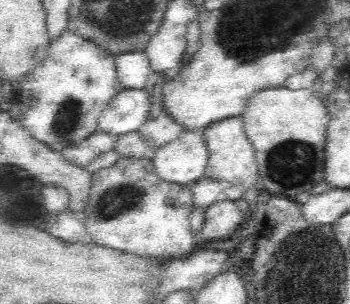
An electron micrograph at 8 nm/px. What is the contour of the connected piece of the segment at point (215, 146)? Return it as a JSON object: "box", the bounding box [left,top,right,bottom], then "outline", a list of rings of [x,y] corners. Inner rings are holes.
{"box":[203,116,263,206],"outline":[[[241,116],[212,122],[205,128],[203,138],[209,151],[204,176],[209,177],[214,181],[220,181],[220,183],[239,185],[243,189],[242,198],[245,199],[251,206],[255,205],[258,201],[258,195],[262,194],[263,190],[259,179],[259,167],[255,160],[255,151],[251,142],[245,135]]]}

